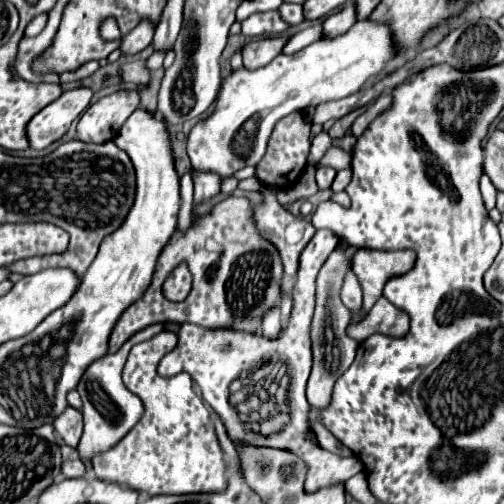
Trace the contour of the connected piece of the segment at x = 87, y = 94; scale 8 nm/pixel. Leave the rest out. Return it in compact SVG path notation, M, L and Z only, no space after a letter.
M86 87L64 91L56 101L38 111L26 125L26 137L30 149L46 149L70 129L72 121L80 117L92 99L92 91Z

